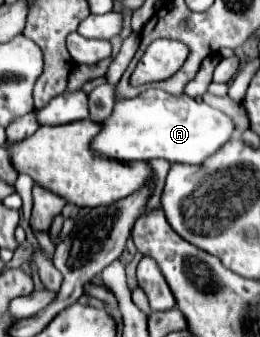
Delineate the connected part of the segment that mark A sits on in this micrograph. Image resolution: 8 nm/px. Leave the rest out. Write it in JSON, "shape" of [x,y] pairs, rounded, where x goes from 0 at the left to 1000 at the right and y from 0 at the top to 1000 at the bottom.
{"shape":[[[569,264],[515,294],[446,306],[431,341],[392,365],[392,383],[354,442],[477,484],[638,472],[654,484],[769,490],[908,401],[908,371],[869,335],[715,276],[654,282],[623,264]]]}

